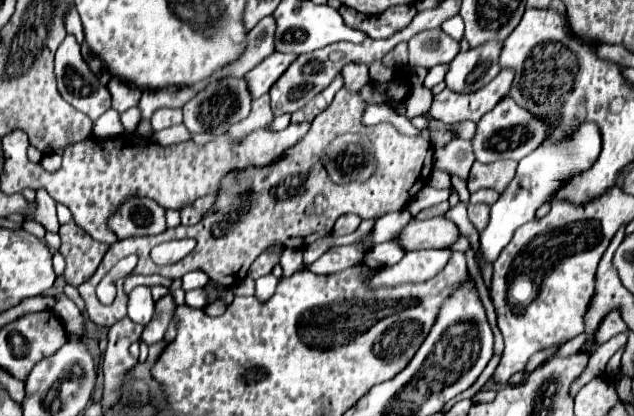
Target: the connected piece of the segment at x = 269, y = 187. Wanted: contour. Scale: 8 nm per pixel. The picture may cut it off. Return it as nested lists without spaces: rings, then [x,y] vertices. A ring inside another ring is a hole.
[[[396,71],[394,79],[388,83],[368,83],[358,93],[348,93],[346,89],[340,89],[330,103],[328,109],[324,109],[312,123],[310,135],[302,139],[296,147],[290,147],[284,151],[284,155],[264,167],[248,167],[238,173],[228,173],[222,177],[216,203],[214,207],[192,227],[178,225],[174,229],[166,229],[160,235],[142,235],[142,237],[128,237],[118,243],[114,243],[108,253],[104,255],[100,267],[96,273],[80,285],[80,295],[86,303],[88,317],[102,327],[112,327],[116,321],[126,317],[126,297],[120,289],[114,303],[108,307],[98,307],[100,301],[96,297],[96,285],[102,281],[102,277],[126,255],[138,255],[138,265],[134,269],[136,275],[150,275],[160,273],[170,279],[178,279],[184,273],[192,269],[204,269],[212,281],[218,281],[222,285],[238,285],[244,281],[248,267],[252,261],[274,241],[282,243],[284,247],[304,249],[304,245],[312,243],[312,239],[330,235],[336,219],[344,213],[356,213],[362,219],[368,217],[382,217],[390,211],[400,211],[410,203],[410,199],[426,185],[430,171],[432,171],[432,145],[420,137],[408,137],[396,131],[390,123],[380,123],[374,127],[366,127],[360,121],[362,109],[368,103],[390,103],[396,107],[404,97],[408,95],[408,77],[404,81],[404,71]],[[344,133],[356,133],[372,141],[374,145],[374,165],[376,171],[370,177],[370,181],[364,183],[350,183],[350,187],[336,185],[322,161],[322,151],[332,143],[328,139],[336,139]],[[192,237],[196,239],[196,247],[192,253],[188,253],[184,259],[172,265],[158,267],[150,259],[152,247],[164,241],[172,239],[184,239]]]

